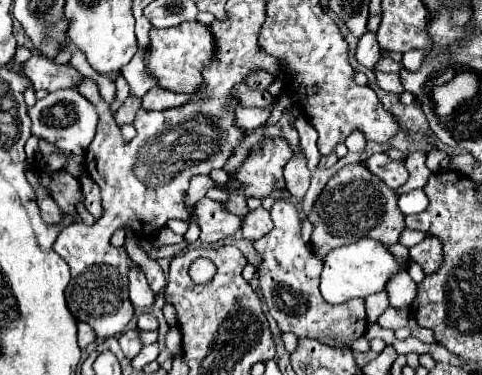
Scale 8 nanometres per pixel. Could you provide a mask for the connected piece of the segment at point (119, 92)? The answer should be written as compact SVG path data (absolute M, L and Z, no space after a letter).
M118 73L118 75L116 75L116 101L112 103L112 107L118 109L118 107L124 103L124 99L128 97L128 93L130 93L130 87L128 87L126 79L122 77L122 73Z

